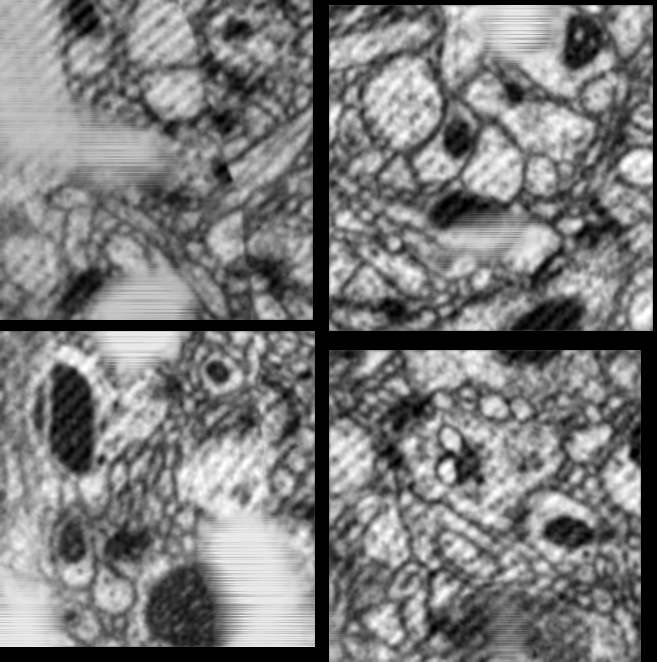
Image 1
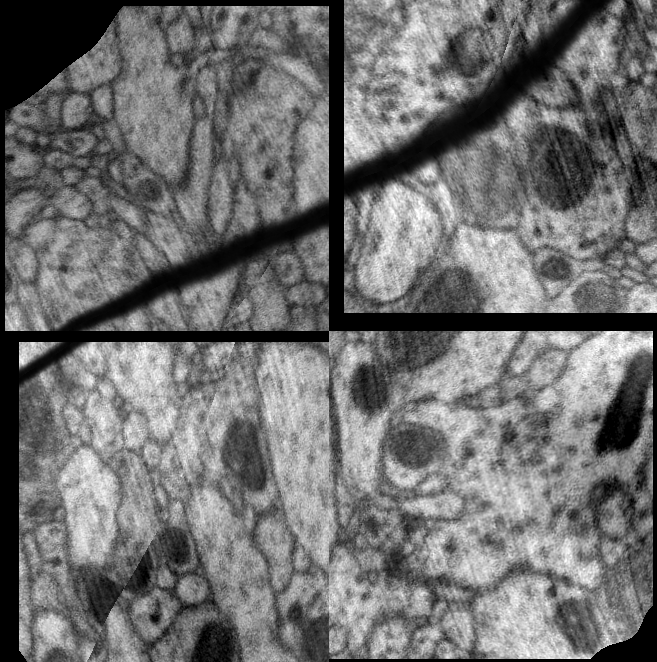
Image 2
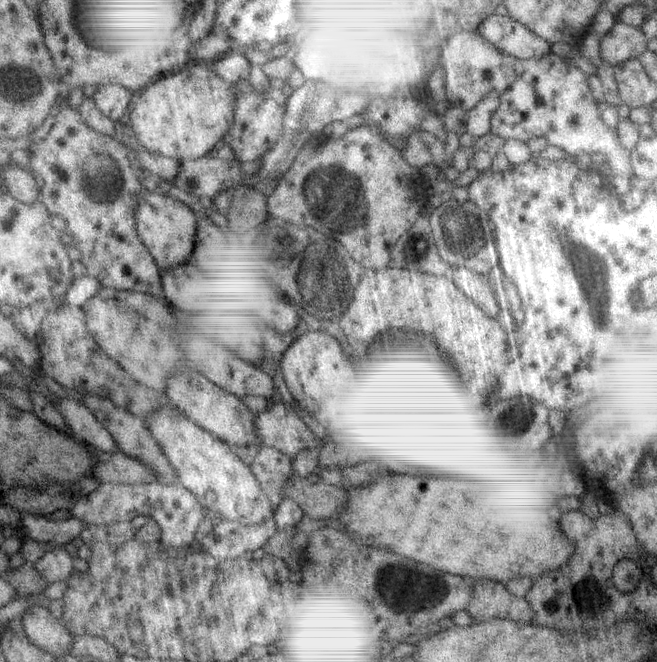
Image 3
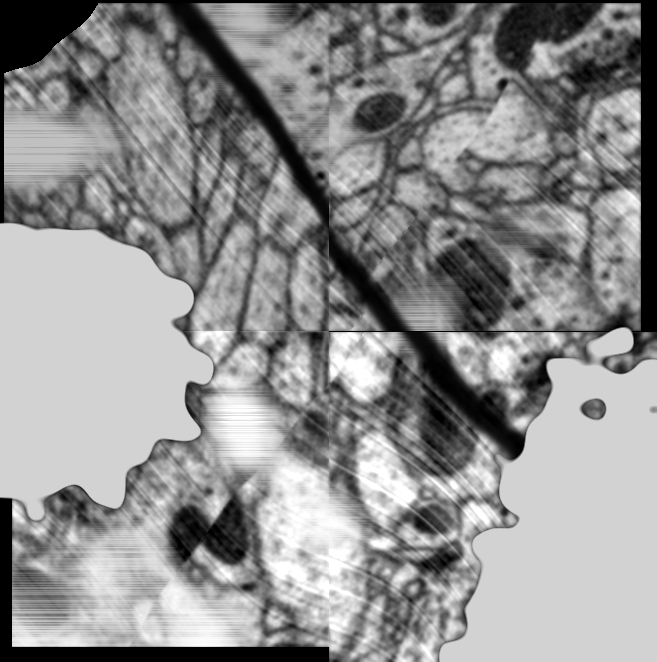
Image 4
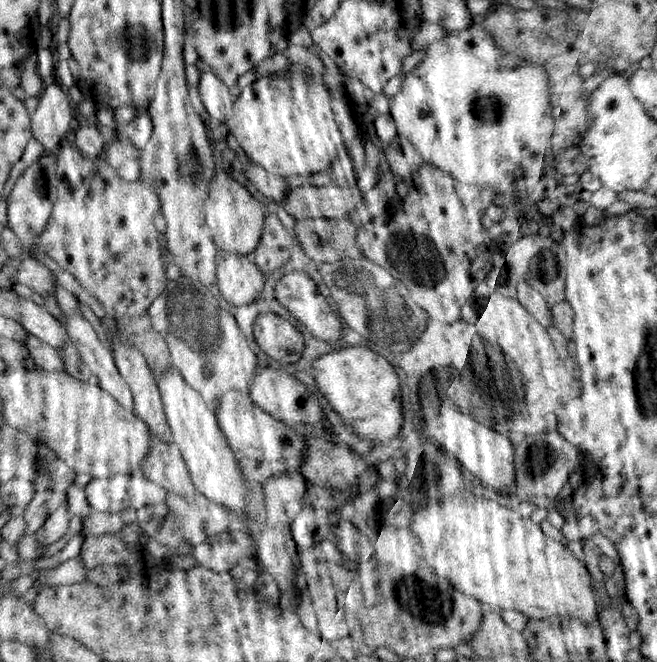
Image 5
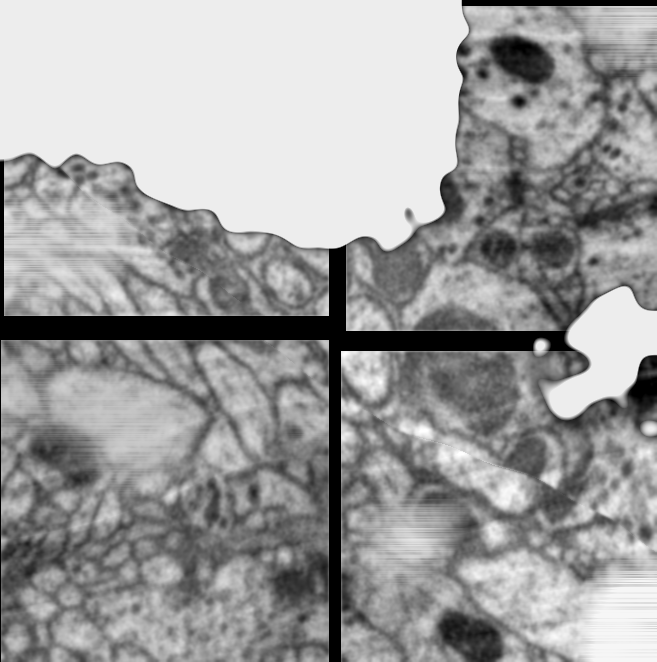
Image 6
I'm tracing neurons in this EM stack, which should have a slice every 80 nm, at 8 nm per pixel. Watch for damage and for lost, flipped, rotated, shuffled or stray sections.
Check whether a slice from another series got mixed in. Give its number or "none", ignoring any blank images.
1

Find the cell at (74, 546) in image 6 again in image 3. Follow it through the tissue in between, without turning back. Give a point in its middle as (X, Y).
(58, 533)

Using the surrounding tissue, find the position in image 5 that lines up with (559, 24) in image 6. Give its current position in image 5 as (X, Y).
(534, 72)

